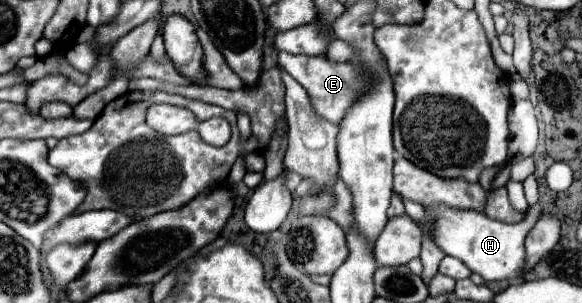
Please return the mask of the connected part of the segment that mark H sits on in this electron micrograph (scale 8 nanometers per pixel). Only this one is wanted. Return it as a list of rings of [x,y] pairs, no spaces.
[[[541,202],[529,206],[529,214],[519,224],[505,224],[497,222],[485,212],[469,212],[469,210],[455,210],[455,208],[425,208],[423,216],[423,232],[433,236],[433,242],[449,256],[459,258],[471,272],[481,274],[485,280],[517,280],[523,264],[525,264],[525,236],[533,228],[539,218]]]

